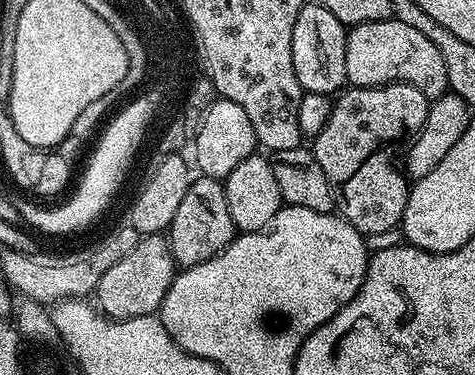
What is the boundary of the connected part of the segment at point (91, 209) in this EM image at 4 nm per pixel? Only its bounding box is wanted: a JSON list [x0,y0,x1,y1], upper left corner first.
[16,97,147,235]

